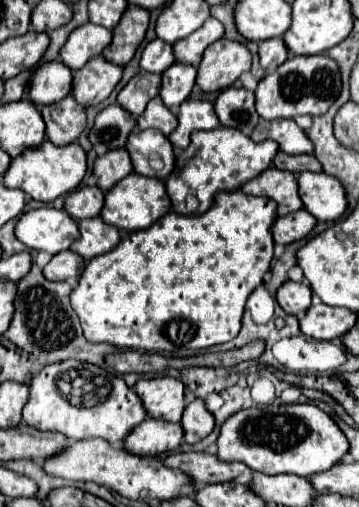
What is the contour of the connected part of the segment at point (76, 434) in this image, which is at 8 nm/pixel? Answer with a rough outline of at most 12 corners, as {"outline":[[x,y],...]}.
{"outline":[[65,360],[31,378],[23,422],[121,444],[147,418],[123,378]]}

